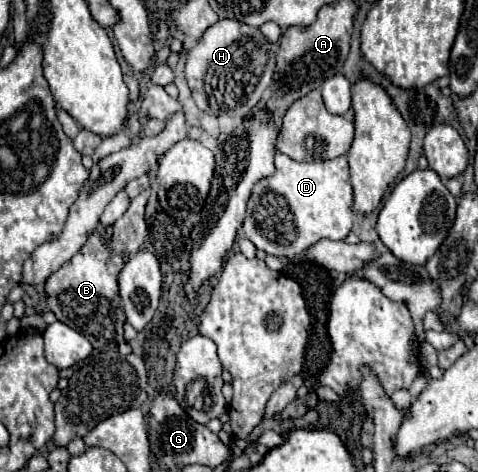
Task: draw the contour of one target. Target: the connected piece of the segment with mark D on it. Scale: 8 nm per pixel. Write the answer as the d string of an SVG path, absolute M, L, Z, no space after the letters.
M277 151L275 173L255 183L241 229L257 249L275 257L293 257L321 239L345 239L353 223L353 189L345 155L329 161L299 163Z

